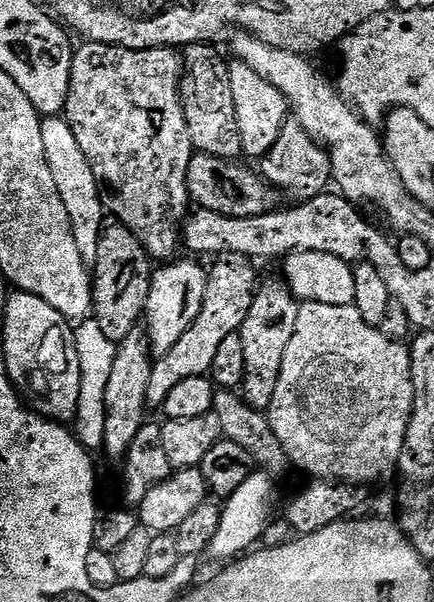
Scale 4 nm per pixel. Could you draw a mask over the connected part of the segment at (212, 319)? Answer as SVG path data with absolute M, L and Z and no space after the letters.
M220 253L213 258L213 261L214 266L209 266L206 274L206 286L204 287L204 295L196 319L188 327L188 331L184 331L184 335L178 340L176 347L172 347L172 351L168 351L168 355L157 358L151 364L148 393L146 395L147 406L160 407L164 403L164 399L168 399L172 387L178 386L183 379L192 379L193 377L209 374L212 359L220 348L220 343L224 343L224 339L228 339L228 335L241 330L244 319L248 315L248 310L252 308L254 290L260 281L260 276L258 277L257 271L254 270L255 262L242 253Z

